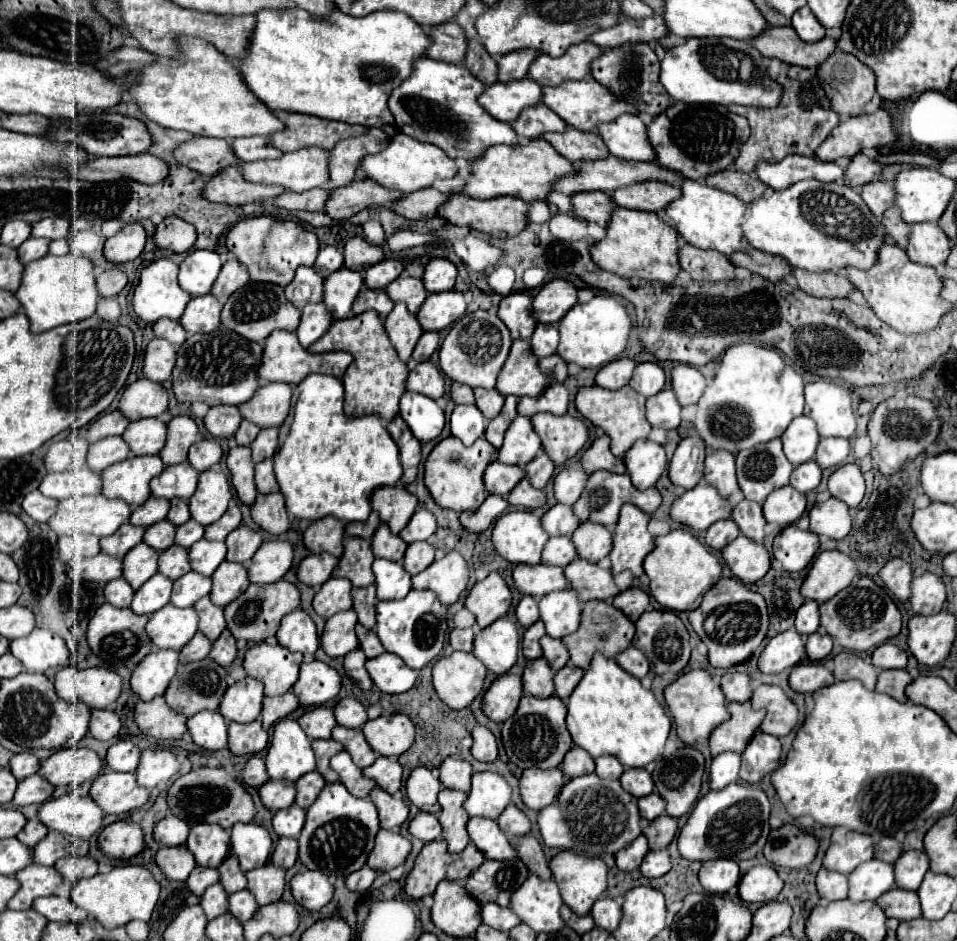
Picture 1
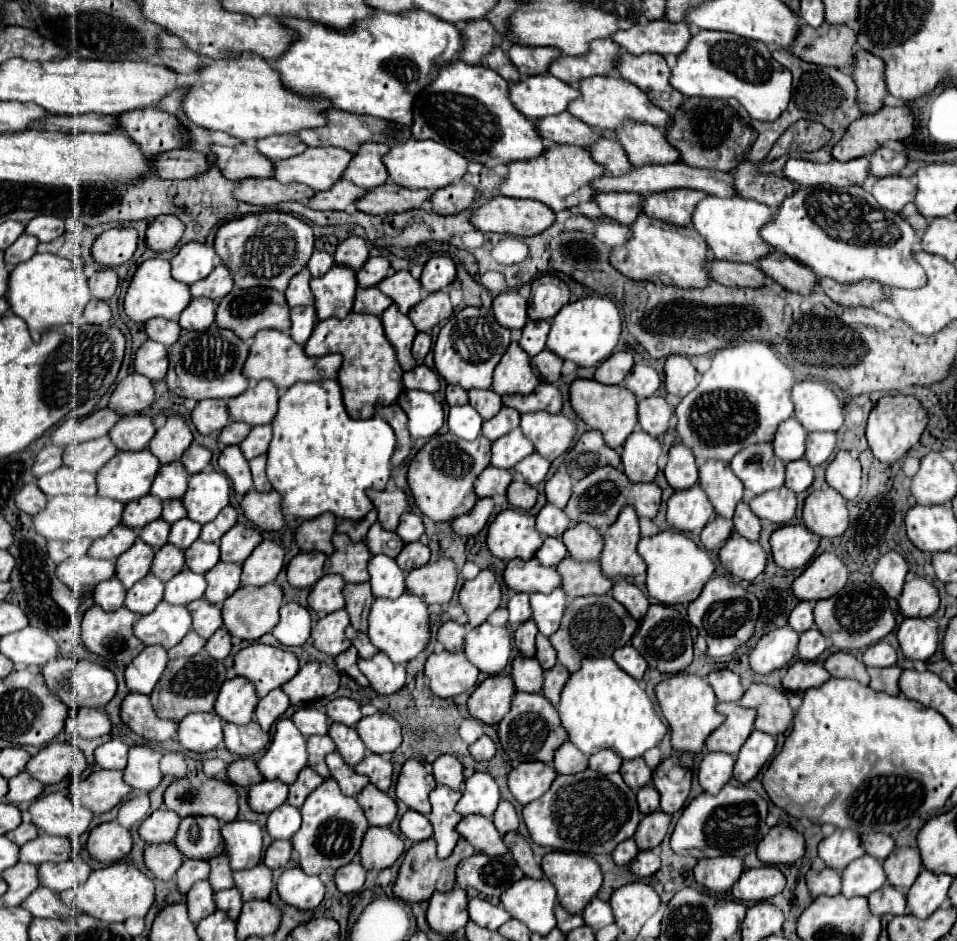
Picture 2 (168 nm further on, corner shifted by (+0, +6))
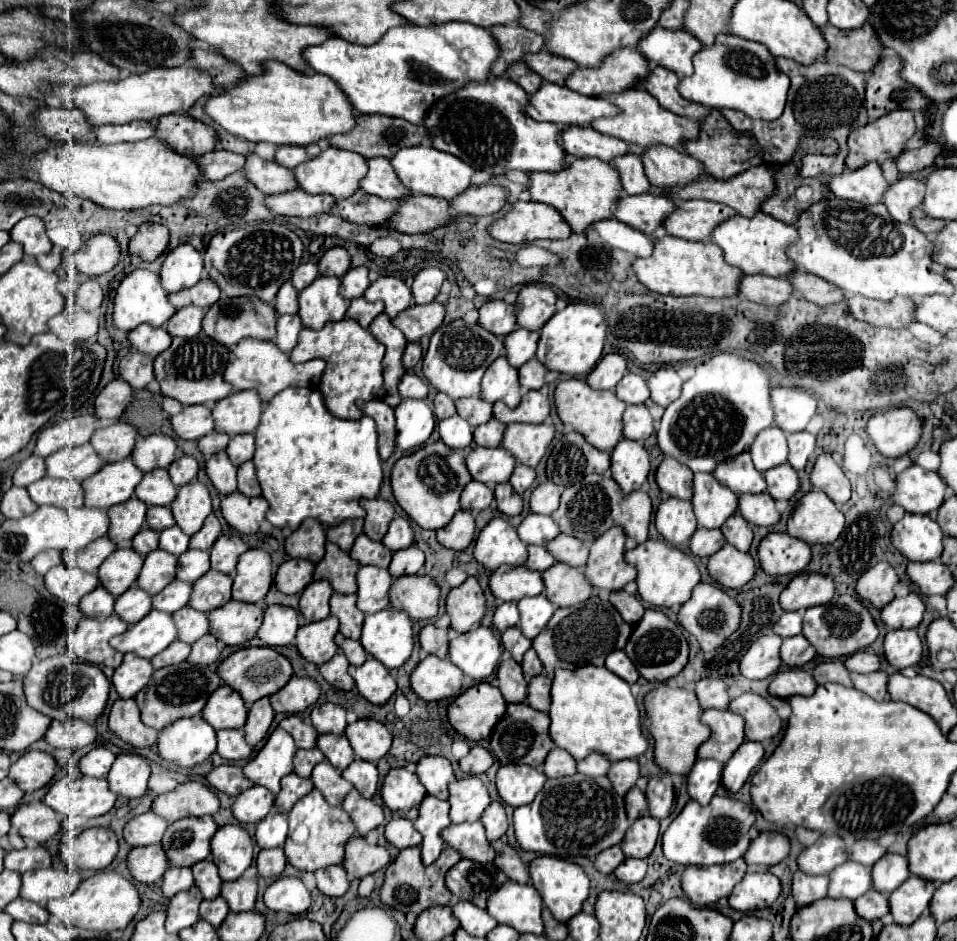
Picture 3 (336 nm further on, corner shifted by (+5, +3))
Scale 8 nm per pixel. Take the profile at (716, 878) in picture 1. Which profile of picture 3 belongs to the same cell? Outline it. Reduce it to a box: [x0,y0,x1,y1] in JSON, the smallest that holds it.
[682,858,746,906]

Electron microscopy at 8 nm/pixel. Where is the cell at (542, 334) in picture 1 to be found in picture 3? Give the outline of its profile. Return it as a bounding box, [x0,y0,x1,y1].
[504,328,540,368]

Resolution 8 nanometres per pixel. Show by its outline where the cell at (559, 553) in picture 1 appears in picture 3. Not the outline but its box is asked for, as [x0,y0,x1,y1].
[526,546,554,572]

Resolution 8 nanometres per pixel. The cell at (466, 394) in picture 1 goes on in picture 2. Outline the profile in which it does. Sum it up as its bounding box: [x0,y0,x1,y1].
[445,385,469,407]

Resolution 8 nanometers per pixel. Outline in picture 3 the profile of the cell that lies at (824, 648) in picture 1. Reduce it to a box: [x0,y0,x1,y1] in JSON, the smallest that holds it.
[780,634,816,668]

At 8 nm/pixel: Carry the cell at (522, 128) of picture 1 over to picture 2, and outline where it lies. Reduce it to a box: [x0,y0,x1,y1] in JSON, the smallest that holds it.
[537,111,601,149]

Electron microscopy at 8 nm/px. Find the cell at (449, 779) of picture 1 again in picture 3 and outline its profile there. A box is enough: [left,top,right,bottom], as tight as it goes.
[416,756,454,800]

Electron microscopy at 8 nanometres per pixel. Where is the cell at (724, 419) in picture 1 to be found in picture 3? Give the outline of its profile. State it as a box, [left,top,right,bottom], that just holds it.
[656,352,772,472]

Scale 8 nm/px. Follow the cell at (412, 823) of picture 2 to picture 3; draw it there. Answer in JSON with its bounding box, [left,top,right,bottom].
[386,818,422,850]

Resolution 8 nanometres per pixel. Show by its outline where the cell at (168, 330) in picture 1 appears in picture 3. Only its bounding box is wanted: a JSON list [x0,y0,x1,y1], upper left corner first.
[128,324,172,356]

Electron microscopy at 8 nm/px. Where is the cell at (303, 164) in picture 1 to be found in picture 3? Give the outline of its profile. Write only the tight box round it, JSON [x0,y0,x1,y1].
[294,148,368,200]

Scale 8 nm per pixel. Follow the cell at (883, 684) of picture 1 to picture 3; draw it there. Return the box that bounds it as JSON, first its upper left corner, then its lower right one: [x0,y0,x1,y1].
[852,670,888,700]

